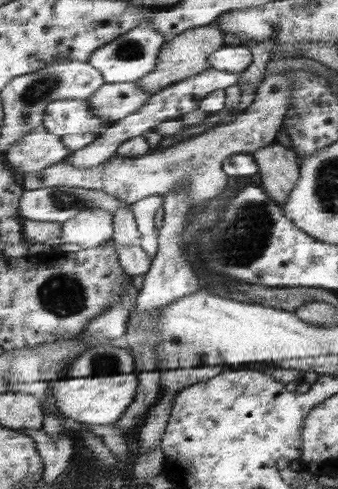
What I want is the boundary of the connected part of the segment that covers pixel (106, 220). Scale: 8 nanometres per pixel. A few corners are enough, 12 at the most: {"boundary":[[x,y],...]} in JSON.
{"boundary":[[89,209],[62,225],[60,243],[88,249],[113,237],[113,214]]}

